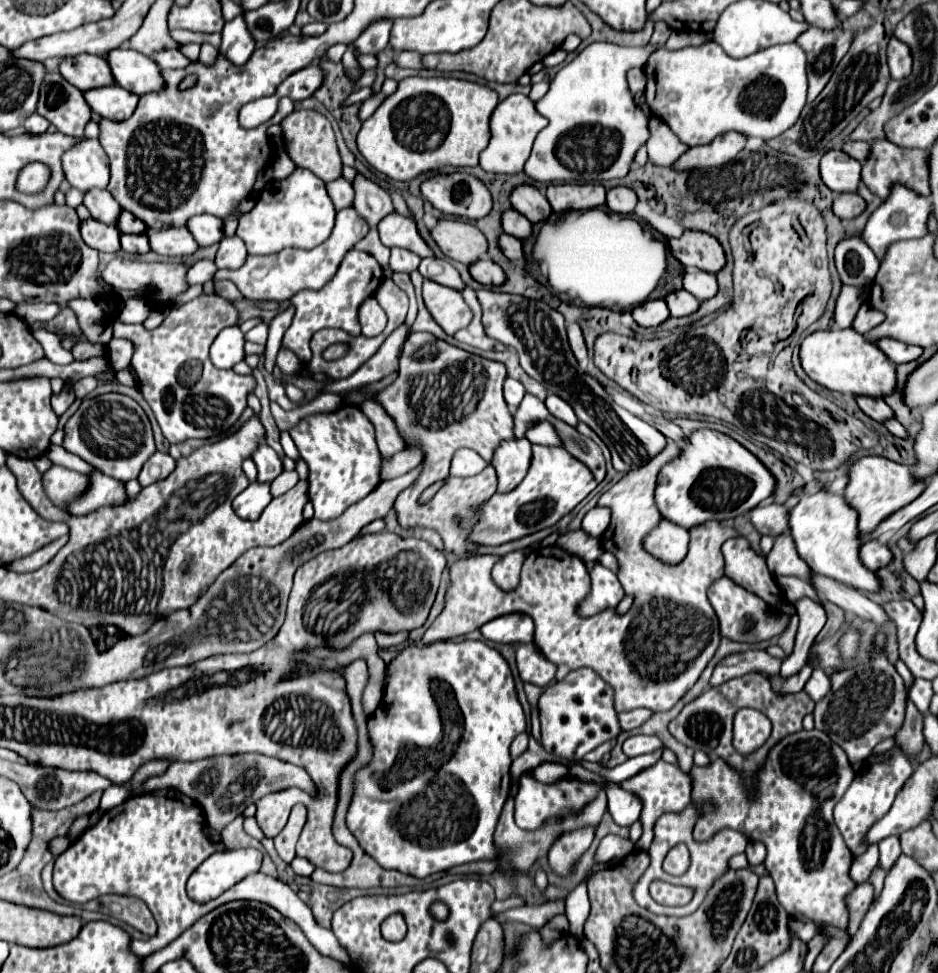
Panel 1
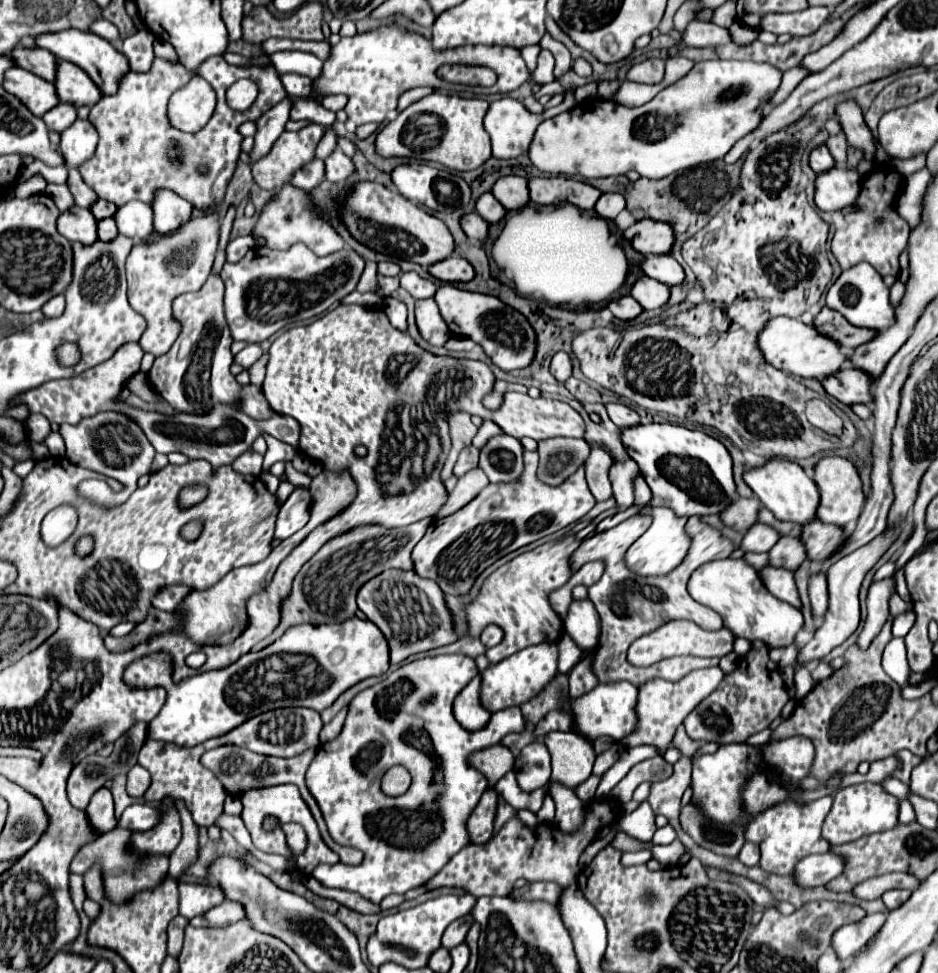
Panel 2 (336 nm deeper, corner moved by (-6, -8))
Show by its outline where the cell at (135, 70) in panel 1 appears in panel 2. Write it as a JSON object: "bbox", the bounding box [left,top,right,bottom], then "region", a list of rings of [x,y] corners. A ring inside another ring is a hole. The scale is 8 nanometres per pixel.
{"bbox":[36,29,130,95],"region":[[[70,29],[70,31],[60,31],[60,33],[46,33],[36,39],[36,45],[42,49],[48,49],[62,61],[70,61],[70,63],[82,67],[90,75],[90,79],[94,79],[94,83],[100,87],[100,91],[104,95],[114,95],[114,91],[118,91],[118,83],[130,71],[130,63],[126,61],[126,57],[110,41],[106,41],[100,35],[94,35],[90,31],[82,33],[82,31]]]}

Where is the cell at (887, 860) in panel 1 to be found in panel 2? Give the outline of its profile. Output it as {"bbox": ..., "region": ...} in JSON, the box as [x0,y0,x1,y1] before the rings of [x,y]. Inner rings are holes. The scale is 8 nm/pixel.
{"bbox":[882,889,912,909],"region":[[[890,889],[886,891],[886,895],[882,895],[882,901],[888,909],[898,909],[908,897],[910,897],[912,891],[906,891],[906,889]]]}

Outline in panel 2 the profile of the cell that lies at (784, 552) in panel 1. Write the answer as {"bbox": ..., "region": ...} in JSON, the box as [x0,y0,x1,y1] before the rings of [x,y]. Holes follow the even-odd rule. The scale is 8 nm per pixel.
{"bbox":[740,523,780,553],"region":[[[754,523],[752,529],[746,531],[740,549],[746,553],[768,553],[774,547],[774,543],[778,543],[778,539],[780,533],[774,527],[764,523]]]}

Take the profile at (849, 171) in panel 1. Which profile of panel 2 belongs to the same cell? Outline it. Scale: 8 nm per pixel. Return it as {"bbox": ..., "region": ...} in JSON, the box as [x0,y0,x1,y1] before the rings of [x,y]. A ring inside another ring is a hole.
{"bbox":[810,145,834,173],"region":[[[822,145],[822,147],[818,147],[818,149],[814,149],[810,153],[810,167],[816,173],[822,173],[822,171],[828,171],[830,167],[834,167],[834,159],[832,159],[832,155],[830,155],[826,145]]]}

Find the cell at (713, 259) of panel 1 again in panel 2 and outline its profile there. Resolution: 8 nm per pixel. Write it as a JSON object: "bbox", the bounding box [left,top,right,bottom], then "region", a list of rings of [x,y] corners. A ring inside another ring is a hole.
{"bbox":[624,219,674,255],"region":[[[642,219],[624,231],[624,237],[642,255],[668,255],[674,247],[674,229],[668,223]]]}

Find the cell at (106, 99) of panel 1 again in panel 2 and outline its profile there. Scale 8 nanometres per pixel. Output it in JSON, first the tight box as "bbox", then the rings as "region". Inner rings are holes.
{"bbox":[56,61,102,107],"region":[[[58,61],[56,89],[60,101],[72,103],[76,107],[80,105],[92,107],[94,103],[98,103],[98,99],[102,99],[102,91],[94,87],[94,81],[80,67],[74,67],[74,63],[66,63],[66,61]]]}

